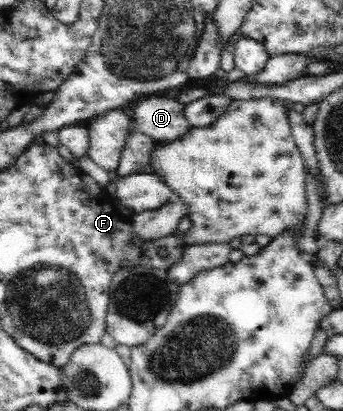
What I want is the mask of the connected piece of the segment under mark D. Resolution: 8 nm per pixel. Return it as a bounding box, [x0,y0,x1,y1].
[131,96,191,144]

